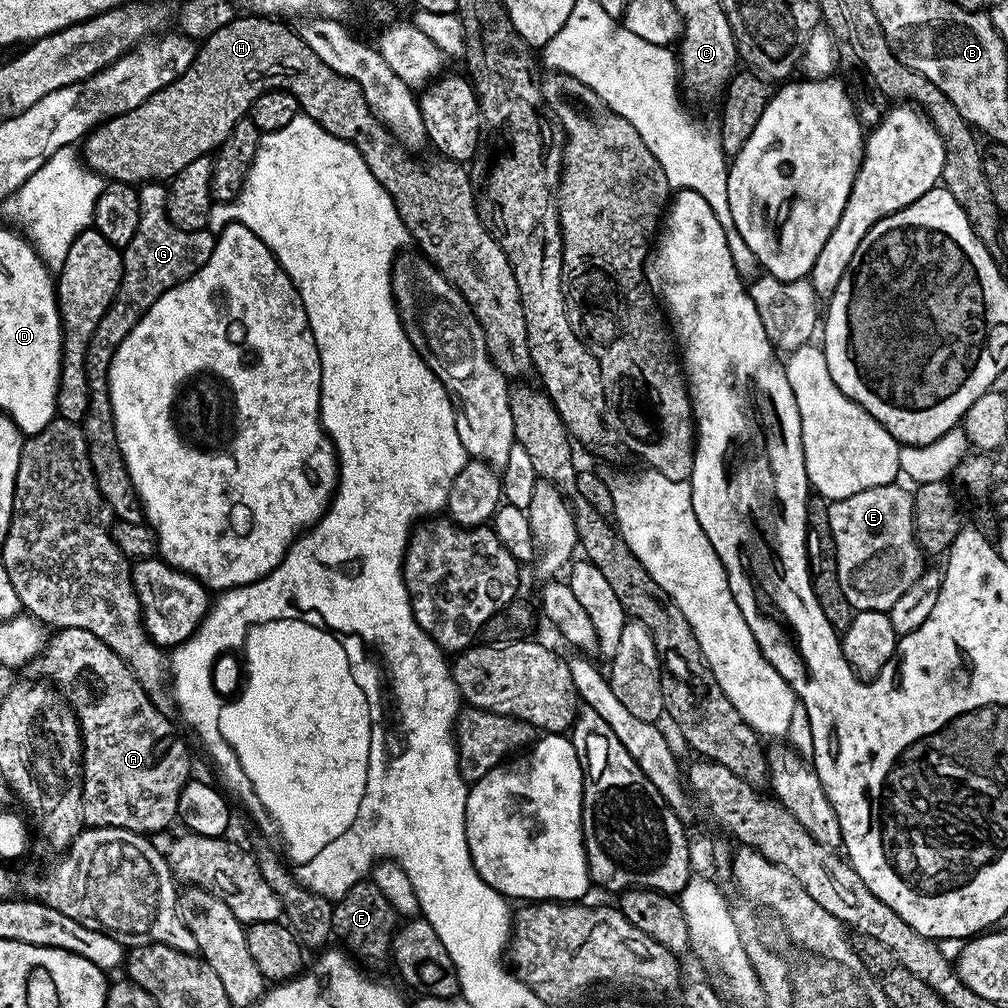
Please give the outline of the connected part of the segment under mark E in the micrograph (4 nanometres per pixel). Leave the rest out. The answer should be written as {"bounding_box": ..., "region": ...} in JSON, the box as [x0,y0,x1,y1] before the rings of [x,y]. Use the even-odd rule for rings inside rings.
{"bounding_box":[828,482,926,612],"region":[[[893,482],[874,486],[828,505],[830,530],[836,543],[838,582],[842,582],[842,594],[856,612],[887,612],[926,571],[926,556],[916,540],[914,496],[898,485]]]}

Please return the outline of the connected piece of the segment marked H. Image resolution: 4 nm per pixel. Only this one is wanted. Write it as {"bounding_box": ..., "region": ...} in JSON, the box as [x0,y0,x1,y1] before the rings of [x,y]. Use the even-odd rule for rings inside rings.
{"bounding_box":[82,14,532,378],"region":[[[255,14],[237,15],[236,19],[226,22],[226,26],[222,26],[222,30],[210,34],[208,39],[203,41],[202,47],[195,54],[195,60],[190,65],[189,70],[184,76],[180,76],[168,88],[160,89],[148,100],[142,102],[141,105],[136,106],[128,113],[118,114],[116,117],[110,117],[103,123],[96,125],[93,130],[84,136],[82,140],[82,159],[93,172],[103,176],[105,181],[115,182],[118,184],[131,184],[139,186],[141,184],[150,184],[153,182],[168,182],[171,181],[173,176],[176,176],[182,170],[186,170],[186,166],[190,166],[190,162],[194,162],[194,158],[202,158],[203,156],[212,156],[216,149],[220,147],[222,142],[226,142],[226,138],[234,130],[234,126],[239,120],[245,119],[251,113],[252,104],[262,94],[266,94],[270,90],[282,90],[294,94],[294,98],[298,98],[300,103],[300,110],[303,115],[311,118],[314,122],[318,122],[318,126],[322,126],[322,130],[326,130],[330,134],[334,134],[338,138],[342,138],[346,142],[350,142],[358,150],[358,154],[362,154],[362,158],[366,162],[366,166],[370,166],[370,174],[374,174],[374,178],[378,178],[378,182],[386,190],[386,194],[390,194],[390,198],[394,202],[394,206],[398,210],[398,214],[402,218],[402,222],[406,226],[409,237],[414,241],[421,253],[435,266],[453,286],[458,289],[464,300],[472,308],[472,312],[478,318],[478,322],[484,331],[486,338],[486,346],[490,358],[495,362],[496,368],[505,378],[513,378],[512,376],[520,376],[524,371],[529,371],[532,368],[532,359],[528,353],[528,339],[526,338],[526,318],[522,314],[522,302],[518,294],[518,282],[514,278],[514,270],[510,266],[510,262],[506,258],[506,254],[502,250],[502,246],[496,244],[496,239],[489,234],[484,225],[484,220],[480,217],[480,209],[478,207],[477,193],[472,193],[472,180],[468,177],[468,172],[463,163],[456,163],[453,160],[445,158],[436,158],[433,164],[415,164],[413,157],[409,155],[403,145],[393,139],[391,133],[388,132],[384,124],[372,112],[370,106],[367,105],[366,98],[363,97],[362,90],[358,86],[358,82],[352,81],[350,78],[343,77],[342,74],[335,73],[334,70],[326,66],[314,54],[314,50],[306,46],[306,42],[300,37],[299,31],[295,27],[287,28],[285,21],[280,18],[273,18],[271,16],[258,16]]]}

